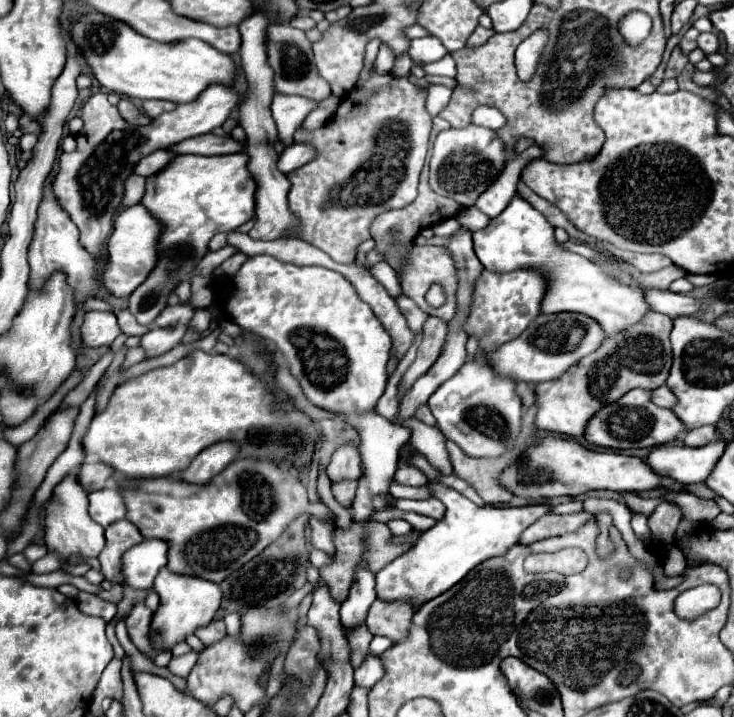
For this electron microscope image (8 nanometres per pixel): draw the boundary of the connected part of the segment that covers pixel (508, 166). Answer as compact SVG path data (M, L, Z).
M529 147L521 153L517 153L517 157L511 157L505 161L505 173L501 173L501 177L497 177L495 185L491 185L485 193L481 193L481 197L477 199L477 207L489 215L491 219L497 217L507 205L509 201L515 197L517 193L517 181L521 179L521 171L525 169L525 163L533 161L535 157L541 155L539 147Z

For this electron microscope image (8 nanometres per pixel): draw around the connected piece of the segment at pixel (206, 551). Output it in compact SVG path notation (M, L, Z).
M235 459L229 467L223 469L213 481L205 485L189 485L181 479L157 477L157 479L141 479L141 481L117 481L119 491L123 495L127 507L127 519L141 529L145 539L161 539L169 541L169 563L167 569L181 575L201 577L205 581L221 583L227 575L237 571L241 565L257 557L267 545L271 545L283 529L299 515L309 511L307 489L287 471L275 469L269 461L253 461L253 459Z

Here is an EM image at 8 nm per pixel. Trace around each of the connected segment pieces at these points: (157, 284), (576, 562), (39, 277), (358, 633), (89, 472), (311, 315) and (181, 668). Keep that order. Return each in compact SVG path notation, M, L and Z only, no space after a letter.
M233 153L233 155L177 155L173 157L165 169L159 173L147 177L145 183L145 197L141 199L141 205L151 211L151 215L161 225L159 245L157 245L157 265L149 273L149 277L129 295L129 311L135 315L135 319L141 325L151 325L155 317L167 307L169 295L177 289L179 283L191 279L197 263L207 255L207 243L209 239L219 231L233 231L245 221L249 221L255 215L255 181L251 179L247 171L247 155Z
M563 549L557 553L529 555L525 559L525 569L531 573L537 571L557 571L563 575L571 575L583 571L587 565L587 555L581 549Z
M51 179L45 183L45 197L39 205L39 217L35 223L35 235L29 245L29 265L31 265L31 275L29 275L29 289L41 289L43 281L53 273L53 271L65 271L69 277L69 285L73 285L77 299L91 297L95 289L99 287L99 279L95 273L95 261L93 257L81 247L79 243L79 229L73 225L69 215L59 207L57 199L53 197L51 189L47 187Z
M363 625L363 627L357 627L357 629L349 631L349 633L347 633L347 637L349 637L351 651L353 651L351 665L357 669L357 667L365 661L365 657L367 657L367 653L369 653L369 643L371 643L373 635L371 635L371 633L369 633L369 629Z
M93 461L93 463L83 463L77 471L77 477L79 477L79 483L87 489L87 491L97 491L97 489L103 489L109 479L113 477L113 469L107 467L105 463L101 461Z
M253 255L231 281L227 311L239 327L259 333L277 345L291 375L299 379L303 393L313 405L341 413L343 421L359 431L363 477L351 507L353 519L367 521L371 511L387 509L381 495L389 491L399 463L397 451L409 441L409 429L373 413L387 385L385 365L391 337L373 317L369 305L359 299L353 285L341 273L323 267L299 267L269 255Z
M191 651L191 653L187 653L187 655L173 657L167 669L169 669L173 675L187 677L187 675L189 675L189 671L191 671L191 667L193 667L195 663L197 663L197 653L195 653L195 651Z

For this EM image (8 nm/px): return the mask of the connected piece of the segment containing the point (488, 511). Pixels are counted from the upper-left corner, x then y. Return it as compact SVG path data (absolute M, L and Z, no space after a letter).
M429 481L427 487L431 489L433 497L445 503L447 513L437 525L423 531L415 543L405 555L393 559L389 565L385 565L377 575L377 597L381 601L403 601L415 607L421 607L423 603L435 599L437 595L451 589L457 581L461 581L475 565L483 563L485 559L503 555L509 547L513 547L519 539L519 535L543 517L549 507L547 505L527 505L527 507L493 507L483 505L477 507L467 497L463 497L459 491Z

